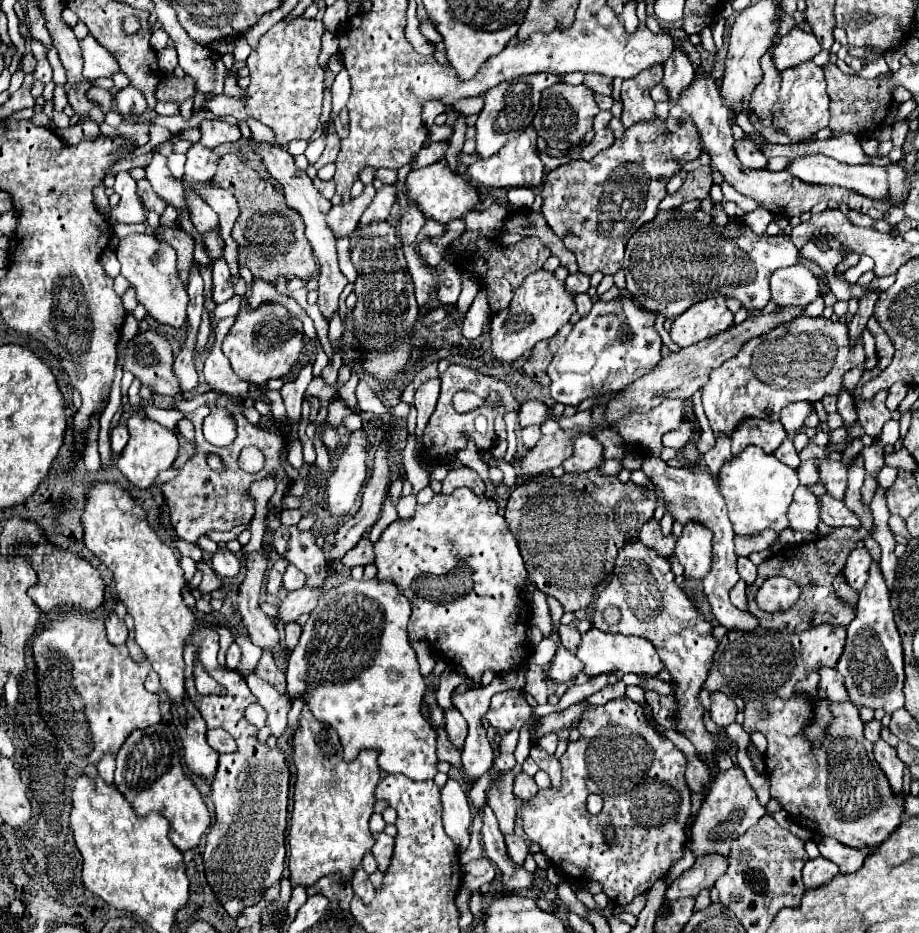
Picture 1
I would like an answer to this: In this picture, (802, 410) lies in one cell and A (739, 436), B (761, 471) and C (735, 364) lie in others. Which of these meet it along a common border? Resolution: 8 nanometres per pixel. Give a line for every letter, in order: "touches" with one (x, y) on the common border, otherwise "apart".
A: touches (783, 428)
B: apart
C: touches (790, 403)

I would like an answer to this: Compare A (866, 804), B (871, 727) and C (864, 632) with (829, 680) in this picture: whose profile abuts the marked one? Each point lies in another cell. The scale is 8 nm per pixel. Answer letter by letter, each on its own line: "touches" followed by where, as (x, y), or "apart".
A: touches (837, 701)
B: apart
C: touches (844, 682)

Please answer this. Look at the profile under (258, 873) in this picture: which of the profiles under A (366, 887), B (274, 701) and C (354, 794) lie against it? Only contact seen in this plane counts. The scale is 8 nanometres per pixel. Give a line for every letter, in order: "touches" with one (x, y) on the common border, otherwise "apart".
A: apart
B: touches (250, 689)
C: touches (286, 839)

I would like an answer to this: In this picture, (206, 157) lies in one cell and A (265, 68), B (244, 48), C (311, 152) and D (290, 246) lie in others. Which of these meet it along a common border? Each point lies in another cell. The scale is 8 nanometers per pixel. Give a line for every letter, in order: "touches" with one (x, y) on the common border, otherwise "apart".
A: apart
B: apart
C: apart
D: touches (216, 168)

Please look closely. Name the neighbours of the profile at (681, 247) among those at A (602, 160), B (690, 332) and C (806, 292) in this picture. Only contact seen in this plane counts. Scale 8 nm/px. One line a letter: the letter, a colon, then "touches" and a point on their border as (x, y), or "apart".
A: touches (632, 235)
B: touches (701, 301)
C: touches (771, 276)

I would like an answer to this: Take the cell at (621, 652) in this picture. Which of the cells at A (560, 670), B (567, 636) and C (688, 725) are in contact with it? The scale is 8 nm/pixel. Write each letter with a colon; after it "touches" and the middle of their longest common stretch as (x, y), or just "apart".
A: touches (580, 660)
B: touches (578, 643)
C: touches (634, 635)

